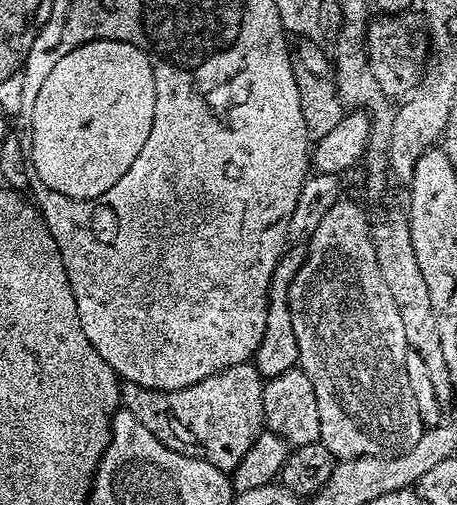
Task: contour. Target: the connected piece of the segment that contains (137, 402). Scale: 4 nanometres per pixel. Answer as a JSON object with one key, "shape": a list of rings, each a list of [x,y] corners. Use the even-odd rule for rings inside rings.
{"shape":[[[245,363],[169,393],[124,383],[120,386],[120,399],[123,408],[129,409],[154,439],[176,453],[210,463],[228,475],[242,463],[242,455],[250,451],[265,428],[264,384],[255,366]]]}

